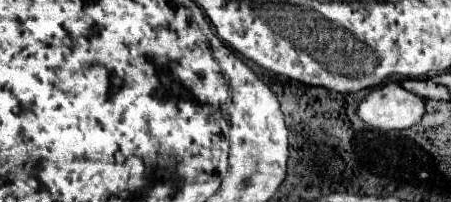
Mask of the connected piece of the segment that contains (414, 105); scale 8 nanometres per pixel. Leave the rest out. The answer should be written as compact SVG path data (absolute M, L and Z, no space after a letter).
M398 81L374 89L358 107L360 119L376 129L408 129L416 125L426 111L426 99L410 93Z

